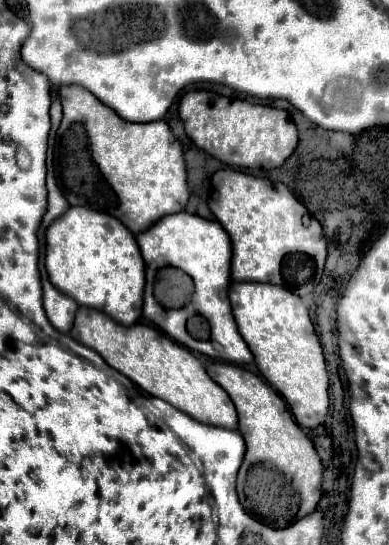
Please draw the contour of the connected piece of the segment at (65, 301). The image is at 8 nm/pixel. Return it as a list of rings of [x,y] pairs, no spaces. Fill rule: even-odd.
[[[47,281],[43,283],[43,309],[45,309],[49,323],[57,331],[69,333],[77,307],[79,305],[71,297],[59,293],[51,283],[47,283]]]

